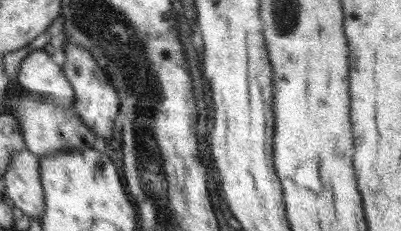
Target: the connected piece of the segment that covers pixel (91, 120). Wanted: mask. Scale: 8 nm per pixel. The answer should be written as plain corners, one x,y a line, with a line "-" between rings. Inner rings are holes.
66,38
64,44
66,59
62,66
62,72
73,86
75,96
74,112
96,136
100,136
106,142
112,138
114,121
119,114
121,104
118,94
112,88
106,72
96,64
94,56
86,48
70,42
68,38

